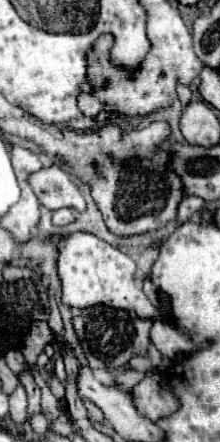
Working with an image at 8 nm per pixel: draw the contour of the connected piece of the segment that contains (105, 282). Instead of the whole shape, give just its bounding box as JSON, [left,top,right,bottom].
[59,233,161,319]

